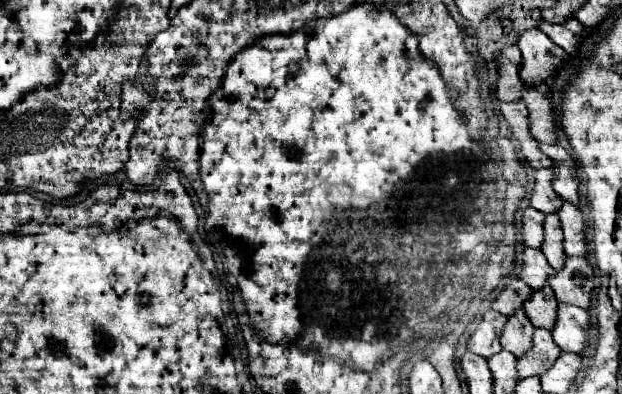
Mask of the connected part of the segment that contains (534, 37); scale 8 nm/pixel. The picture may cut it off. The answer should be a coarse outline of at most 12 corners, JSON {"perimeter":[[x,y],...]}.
{"perimeter":[[539,29],[519,37],[529,87],[545,83],[569,55]]}

